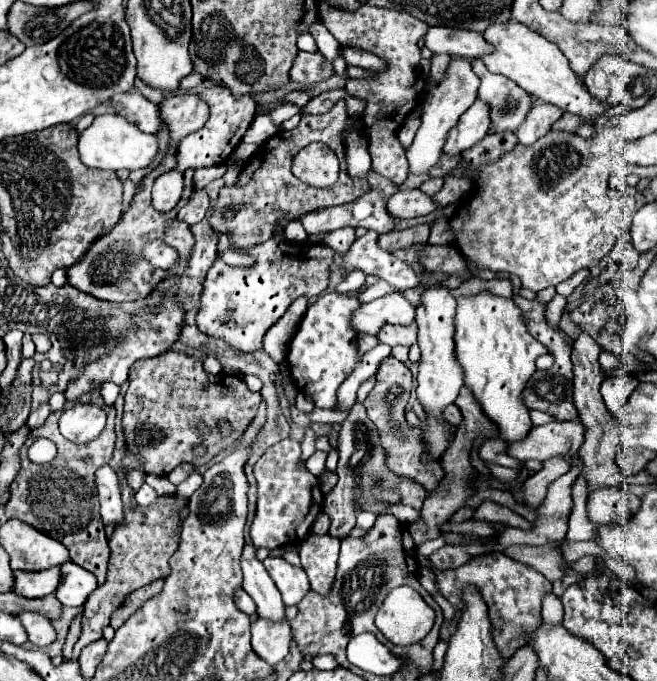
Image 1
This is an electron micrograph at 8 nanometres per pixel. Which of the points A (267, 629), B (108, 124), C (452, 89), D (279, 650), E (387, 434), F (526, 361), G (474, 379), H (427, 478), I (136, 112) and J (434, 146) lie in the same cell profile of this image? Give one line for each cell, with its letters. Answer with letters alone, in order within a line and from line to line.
A D
B
C J
E H
F G
I

